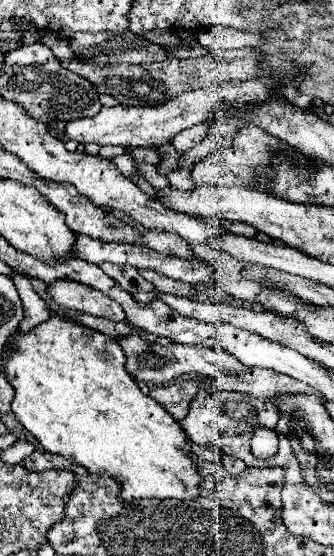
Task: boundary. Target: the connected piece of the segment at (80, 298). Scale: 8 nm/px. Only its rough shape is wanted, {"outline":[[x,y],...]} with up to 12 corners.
{"outline":[[49,284],[63,308],[113,322],[125,320],[115,300],[83,284]]}

